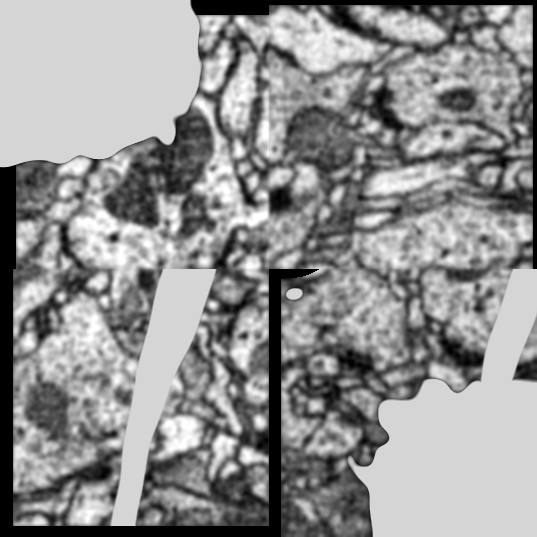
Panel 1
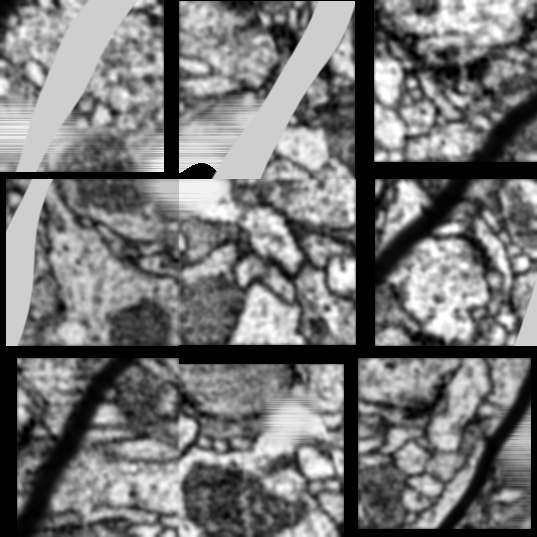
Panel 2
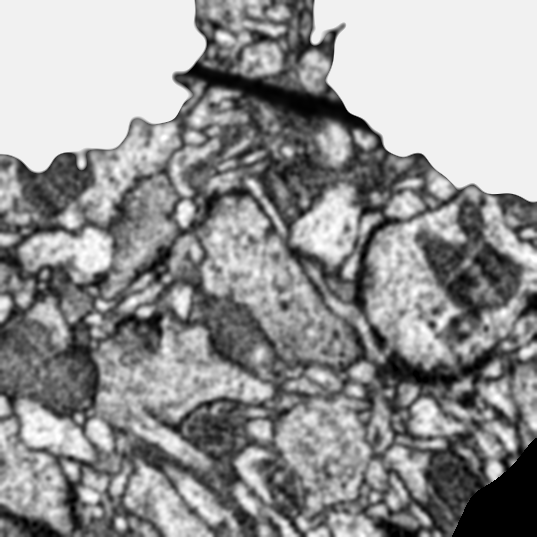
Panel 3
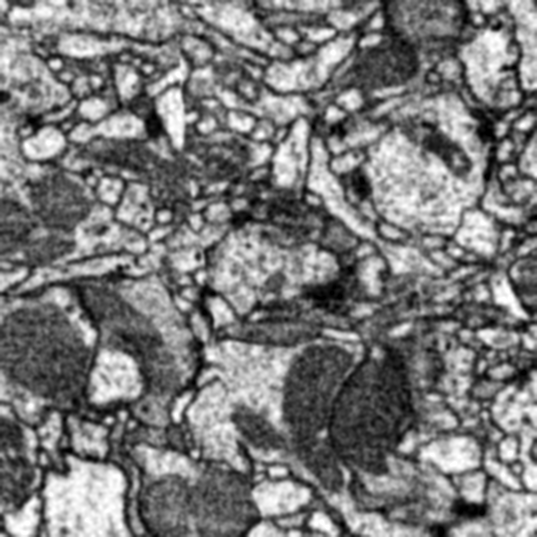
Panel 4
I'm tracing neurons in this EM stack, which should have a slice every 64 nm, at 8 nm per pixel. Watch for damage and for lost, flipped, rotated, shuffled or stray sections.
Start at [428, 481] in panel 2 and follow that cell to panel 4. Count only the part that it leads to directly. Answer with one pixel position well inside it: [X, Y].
[239, 122]

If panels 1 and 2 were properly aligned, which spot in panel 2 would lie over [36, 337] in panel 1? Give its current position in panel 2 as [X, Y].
[133, 264]

